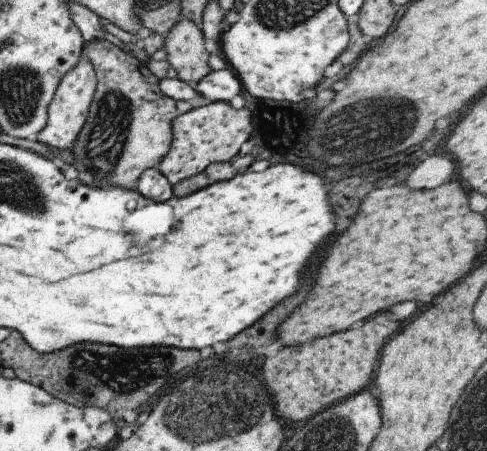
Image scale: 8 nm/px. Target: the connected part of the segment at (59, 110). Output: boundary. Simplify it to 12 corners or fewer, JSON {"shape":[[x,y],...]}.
{"shape":[[85,56],[55,88],[33,140],[69,151],[96,84]]}

